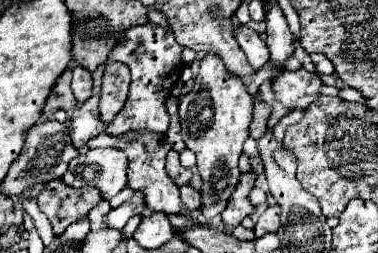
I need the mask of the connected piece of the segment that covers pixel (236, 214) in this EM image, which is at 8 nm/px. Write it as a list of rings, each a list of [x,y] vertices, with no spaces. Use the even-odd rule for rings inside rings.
[[[253,170],[241,174],[241,180],[239,180],[231,200],[225,208],[225,212],[221,214],[221,218],[225,222],[225,232],[231,232],[233,228],[237,228],[245,216],[251,216],[255,212],[255,206],[249,202],[249,194],[255,188],[255,180],[257,180],[257,174]]]

